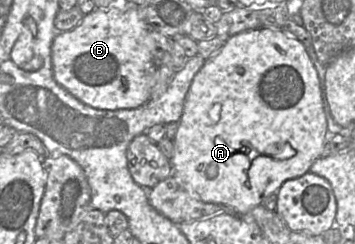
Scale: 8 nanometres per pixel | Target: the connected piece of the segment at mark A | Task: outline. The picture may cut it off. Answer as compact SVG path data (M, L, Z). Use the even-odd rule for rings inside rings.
M260 28L241 32L230 37L218 54L205 60L191 82L185 97L179 127L173 139L172 175L178 184L194 198L206 203L228 206L237 215L244 216L256 206L261 205L266 196L277 192L286 180L300 177L310 170L314 161L321 156L326 132L327 119L318 73L303 44L296 38L283 33L281 29Z

